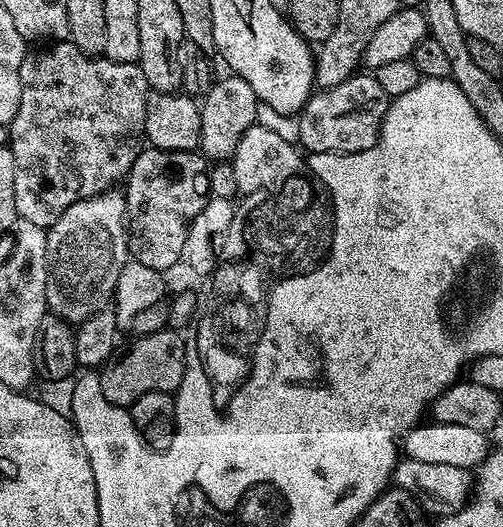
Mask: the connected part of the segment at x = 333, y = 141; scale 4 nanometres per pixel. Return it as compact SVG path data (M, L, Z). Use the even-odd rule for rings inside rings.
M356 73L351 79L335 87L315 90L309 101L302 107L297 116L299 125L297 142L303 148L306 146L307 152L351 155L378 146L378 136L382 134L382 122L386 116L386 110L390 108L392 99L391 96L384 93L384 89L380 89L380 81L376 81L373 74L362 74Z

